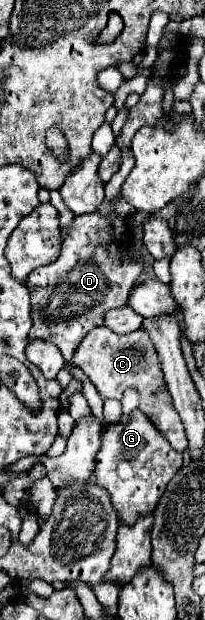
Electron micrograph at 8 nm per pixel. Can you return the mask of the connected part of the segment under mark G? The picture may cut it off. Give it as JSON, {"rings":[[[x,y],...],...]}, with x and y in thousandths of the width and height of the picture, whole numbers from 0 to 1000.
{"rings":[[[654,660],[595,669],[566,682],[527,682],[498,698],[498,718],[468,734],[459,769],[478,782],[527,789],[576,834],[624,847],[654,844],[673,831],[732,827],[800,795],[810,779],[888,753],[888,734],[839,724],[839,718],[761,695],[741,679]]]}

